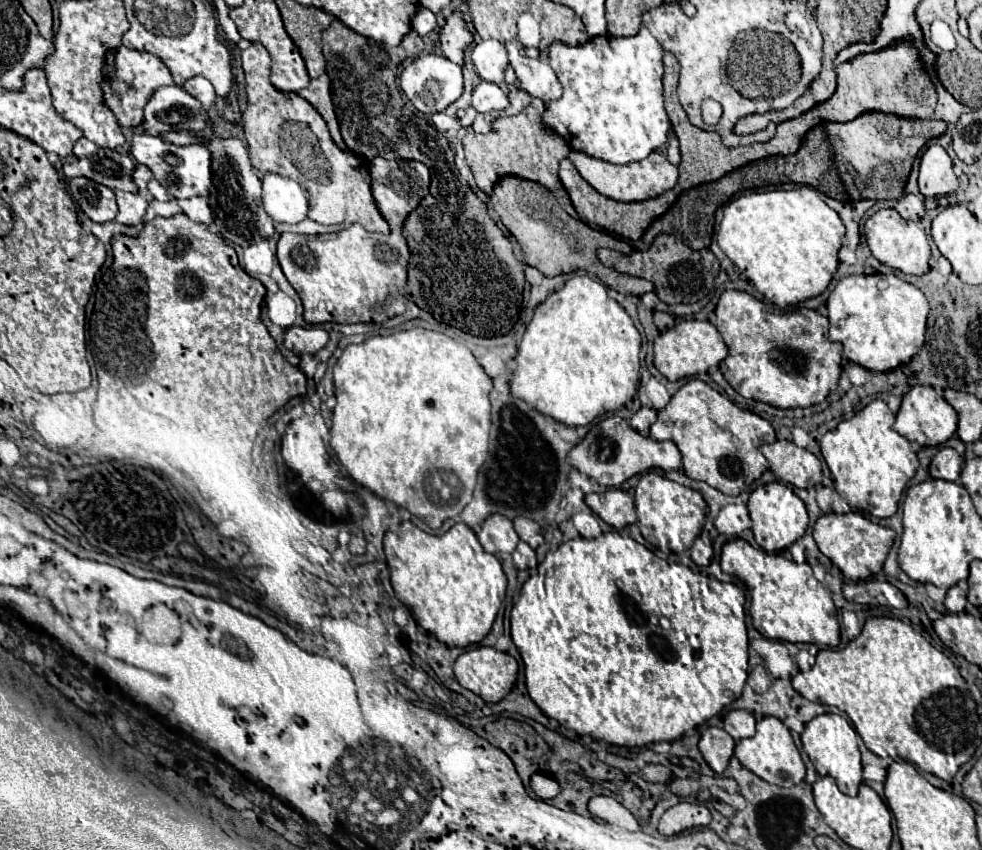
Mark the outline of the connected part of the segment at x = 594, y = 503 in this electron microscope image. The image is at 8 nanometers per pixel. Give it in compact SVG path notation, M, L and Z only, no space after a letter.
M606 489L604 493L586 495L586 505L614 529L636 523L636 511L632 497L622 489Z

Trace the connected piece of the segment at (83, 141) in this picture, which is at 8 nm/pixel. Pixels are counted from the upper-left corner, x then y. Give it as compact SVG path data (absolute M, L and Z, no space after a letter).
M80 137L80 139L74 143L72 153L74 153L74 157L76 157L76 159L86 159L86 157L94 155L94 153L96 153L96 149L98 149L98 147L96 147L92 141L88 141L86 137Z

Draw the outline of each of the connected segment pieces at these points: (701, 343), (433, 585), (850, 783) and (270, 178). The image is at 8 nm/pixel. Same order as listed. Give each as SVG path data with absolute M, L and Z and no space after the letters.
M684 319L654 341L654 365L670 381L696 378L698 374L707 373L711 367L720 369L726 355L728 355L728 345L724 343L720 331L710 321Z
M402 521L396 531L388 531L384 535L384 553L396 597L412 609L414 617L418 619L416 623L434 633L438 641L446 643L448 647L470 647L480 643L490 633L504 599L506 575L500 561L482 549L476 533L466 523L456 523L444 535L430 535L418 529L412 521Z
M834 713L814 717L810 723L806 723L806 729L802 733L802 747L808 753L814 767L820 773L824 767L824 773L836 781L836 785L842 793L846 793L850 797L858 795L858 789L860 789L864 777L862 777L862 763L860 763L860 751L858 751L858 733L850 725L848 719L834 715Z
M274 173L262 177L262 201L266 213L280 223L298 223L308 215L306 191L298 181Z

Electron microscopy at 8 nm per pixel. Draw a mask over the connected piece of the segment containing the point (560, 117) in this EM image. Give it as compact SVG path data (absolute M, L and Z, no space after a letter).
M642 25L640 31L632 37L592 37L582 45L566 45L554 41L548 49L548 63L558 75L564 93L560 99L544 103L542 125L556 135L562 135L574 151L584 151L590 157L626 165L648 157L652 151L666 143L670 131L670 119L664 109L664 91L662 91L662 73L664 73L664 49L658 39Z

